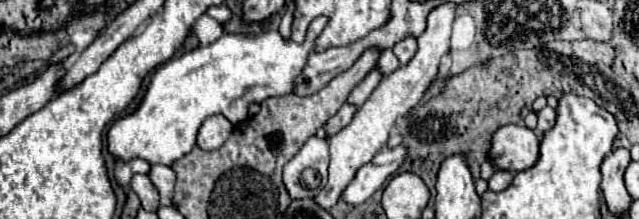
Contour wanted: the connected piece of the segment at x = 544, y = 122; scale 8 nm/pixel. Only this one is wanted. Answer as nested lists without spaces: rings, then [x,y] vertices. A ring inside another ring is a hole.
[[[547,105],[543,111],[539,111],[537,113],[537,117],[539,117],[539,125],[537,125],[537,131],[541,131],[541,133],[547,133],[553,125],[555,125],[555,111]]]

